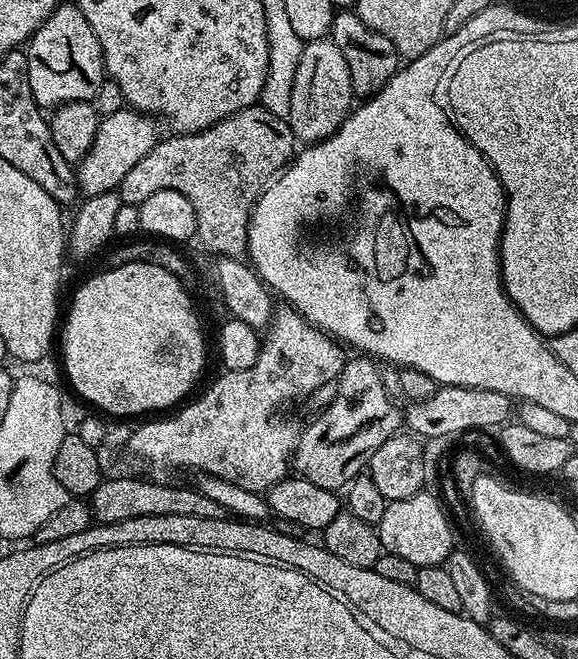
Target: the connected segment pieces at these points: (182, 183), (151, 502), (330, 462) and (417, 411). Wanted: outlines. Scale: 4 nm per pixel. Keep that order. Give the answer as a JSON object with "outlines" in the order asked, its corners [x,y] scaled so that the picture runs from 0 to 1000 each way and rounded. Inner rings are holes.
{"outlines":[[[[438,161],[434,164],[420,164],[412,167],[401,176],[379,182],[370,191],[363,191],[348,200],[327,200],[324,203],[291,203],[291,208],[272,211],[270,220],[260,228],[260,234],[253,234],[253,240],[244,240],[230,255],[218,263],[218,270],[208,278],[204,287],[208,302],[216,310],[244,310],[253,307],[253,300],[260,300],[260,294],[273,294],[273,288],[308,288],[308,294],[315,294],[320,300],[329,300],[329,313],[336,313],[336,325],[339,326],[339,358],[348,364],[363,381],[374,382],[375,390],[403,388],[415,392],[427,384],[429,379],[429,338],[436,329],[436,316],[443,310],[443,302],[450,299],[450,293],[457,288],[457,281],[472,272],[479,264],[491,259],[498,253],[509,232],[514,229],[516,214],[509,202],[503,200],[503,191],[498,190],[493,178],[481,173],[467,173],[467,167]]],[[[201,722],[182,725],[156,754],[159,786],[170,795],[218,792],[218,786],[260,786],[261,783],[313,783],[327,786],[389,788],[388,771],[356,754],[339,737],[317,741],[311,734],[275,734],[270,725]]],[[[616,543],[623,546],[597,545],[595,560],[583,577],[585,595],[567,616],[557,621],[548,637],[533,643],[533,651],[517,657],[512,669],[512,683],[505,689],[505,704],[517,721],[529,724],[543,737],[557,737],[564,744],[581,747],[609,733],[618,722],[635,712],[637,697],[678,662],[694,654],[692,625],[685,621],[682,608],[671,602],[671,589],[657,572],[652,554],[637,543]]],[[[761,586],[740,607],[721,607],[706,625],[706,643],[721,663],[789,662],[794,656],[824,656],[829,649],[863,651],[889,631],[889,608],[884,601],[855,592]]]]}

